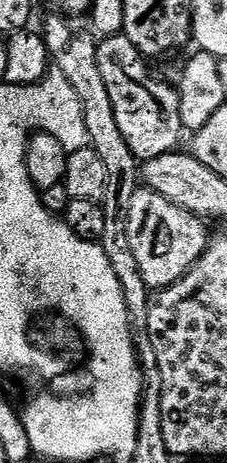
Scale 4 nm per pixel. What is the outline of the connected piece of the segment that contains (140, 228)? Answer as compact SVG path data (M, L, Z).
M140 189L132 197L132 210L128 212L128 241L132 245L132 254L140 264L140 277L144 277L147 287L161 289L180 281L190 271L192 265L210 246L211 232L206 231L207 224L197 215L180 209L180 205L172 205L172 201L164 201L160 193Z

